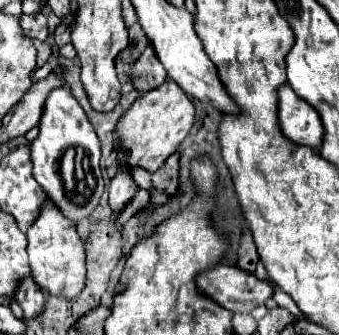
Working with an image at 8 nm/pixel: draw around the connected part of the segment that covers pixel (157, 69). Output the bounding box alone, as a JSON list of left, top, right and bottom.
[131,43,167,91]

